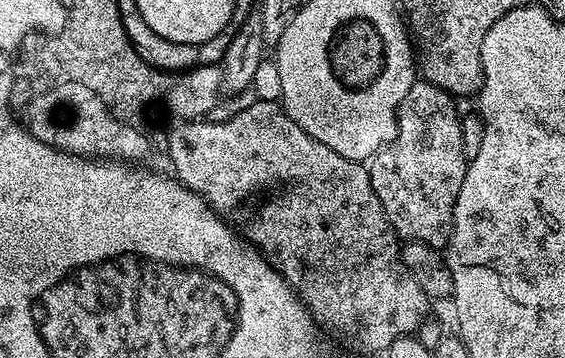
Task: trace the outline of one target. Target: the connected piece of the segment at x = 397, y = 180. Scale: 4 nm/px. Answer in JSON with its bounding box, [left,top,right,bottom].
[368,79,467,247]

